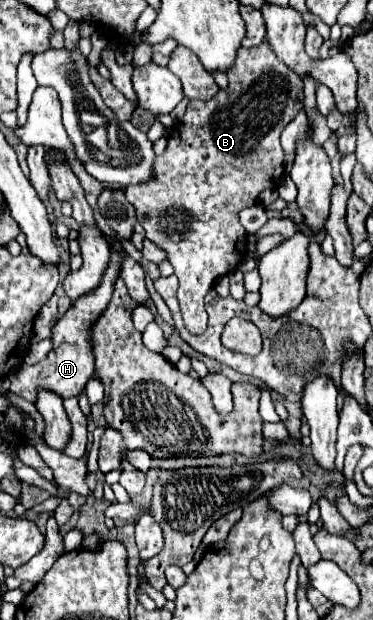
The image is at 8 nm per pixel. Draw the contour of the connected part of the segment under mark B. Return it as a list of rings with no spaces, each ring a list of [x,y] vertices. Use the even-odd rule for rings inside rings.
[[[267,42],[255,48],[239,48],[237,60],[231,72],[227,72],[227,78],[227,90],[219,90],[217,96],[207,102],[189,102],[183,122],[175,124],[169,134],[165,154],[155,160],[153,178],[127,188],[127,200],[135,206],[137,220],[145,228],[147,238],[167,252],[167,258],[175,268],[175,276],[179,278],[177,300],[185,328],[191,334],[203,334],[207,328],[207,312],[203,306],[205,294],[221,276],[233,272],[245,258],[247,232],[239,222],[239,212],[257,204],[259,194],[267,188],[275,188],[281,180],[285,168],[279,136],[303,108],[303,80],[277,60]],[[179,216],[185,218],[187,226],[179,226]]]

